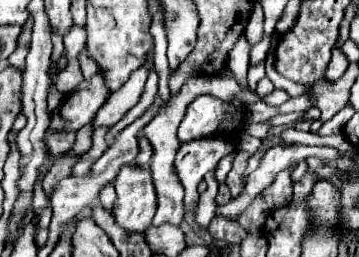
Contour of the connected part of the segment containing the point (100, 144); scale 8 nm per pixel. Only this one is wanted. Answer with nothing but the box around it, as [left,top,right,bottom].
[81,127,109,161]

